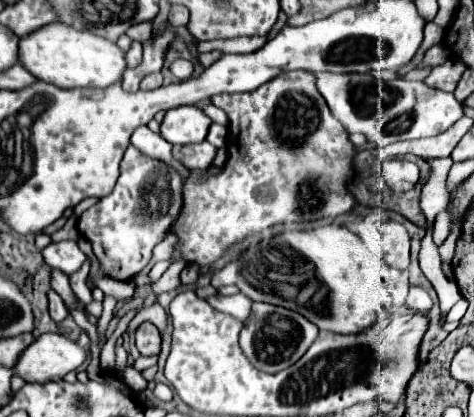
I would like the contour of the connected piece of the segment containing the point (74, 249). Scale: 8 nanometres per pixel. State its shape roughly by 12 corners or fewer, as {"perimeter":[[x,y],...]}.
{"perimeter":[[76,241],[50,243],[44,261],[72,275],[86,255]]}

